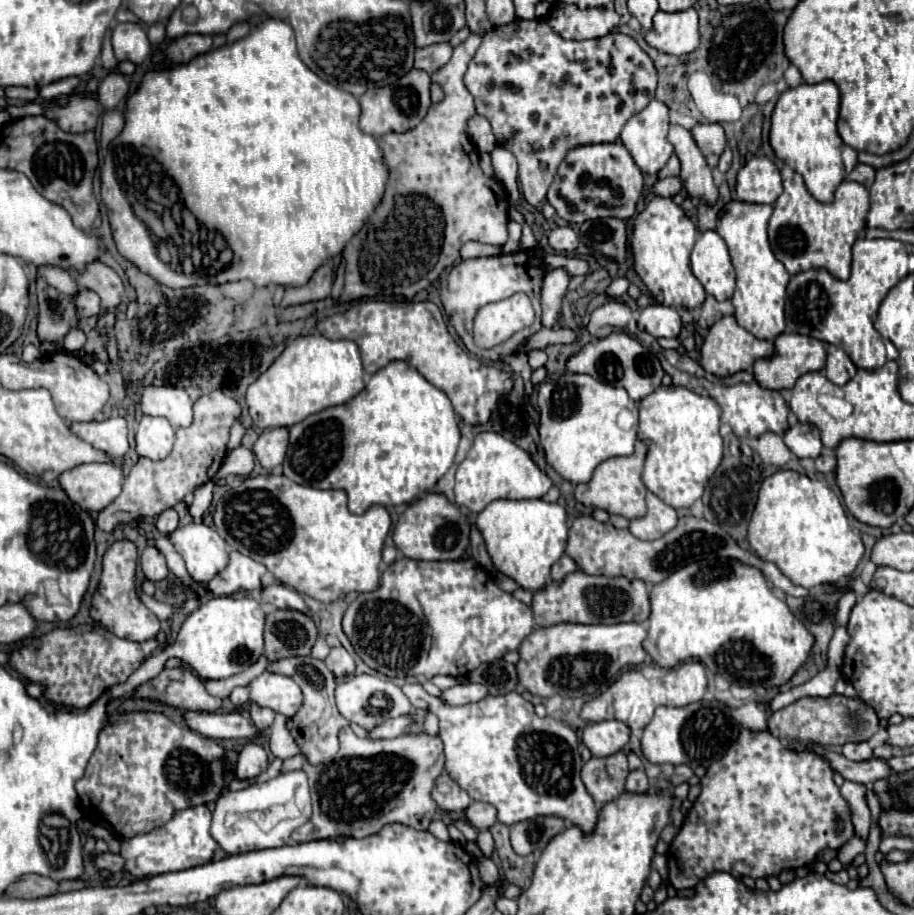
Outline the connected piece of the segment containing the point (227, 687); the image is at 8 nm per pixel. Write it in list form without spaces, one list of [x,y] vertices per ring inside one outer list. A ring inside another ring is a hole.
[[[262,656],[254,666],[250,666],[246,672],[242,674],[236,674],[236,676],[230,676],[226,680],[206,680],[204,686],[206,690],[212,694],[212,696],[218,696],[218,698],[228,698],[230,692],[236,688],[236,686],[246,686],[248,682],[252,682],[256,676],[260,676],[268,666],[268,660]]]

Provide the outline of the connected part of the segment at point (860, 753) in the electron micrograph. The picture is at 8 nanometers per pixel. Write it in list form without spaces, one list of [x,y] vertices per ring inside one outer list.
[[[866,742],[844,744],[842,746],[842,756],[846,756],[848,760],[868,760],[868,758],[872,758],[872,748]]]

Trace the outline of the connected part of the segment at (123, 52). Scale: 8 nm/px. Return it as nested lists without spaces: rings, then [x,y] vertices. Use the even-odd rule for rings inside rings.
[[[132,22],[116,24],[112,30],[112,46],[118,60],[130,60],[134,64],[142,64],[152,50],[144,28]]]

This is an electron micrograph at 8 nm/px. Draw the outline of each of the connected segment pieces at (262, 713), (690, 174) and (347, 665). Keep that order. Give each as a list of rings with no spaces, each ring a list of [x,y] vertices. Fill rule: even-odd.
[[[252,704],[250,706],[250,716],[252,716],[252,722],[254,726],[264,732],[264,730],[270,730],[272,722],[274,722],[274,712],[270,708],[262,708],[258,704]]]
[[[672,124],[668,132],[668,140],[672,142],[676,156],[680,158],[680,164],[682,164],[680,180],[688,196],[700,198],[708,206],[714,206],[718,202],[718,186],[714,184],[712,170],[708,168],[702,152],[692,140],[692,134],[686,128]]]
[[[338,646],[338,648],[332,648],[330,650],[330,654],[328,654],[328,658],[326,658],[326,666],[332,670],[332,674],[334,676],[348,676],[348,674],[352,674],[354,670],[356,670],[356,664],[354,664],[354,658],[342,648],[342,646]]]

